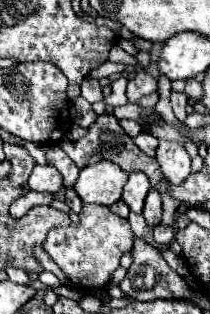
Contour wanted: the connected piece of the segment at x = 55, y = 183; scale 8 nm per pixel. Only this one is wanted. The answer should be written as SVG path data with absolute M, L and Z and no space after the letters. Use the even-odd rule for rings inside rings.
M36 164L30 174L30 188L38 192L58 192L62 188L62 174L54 166Z

